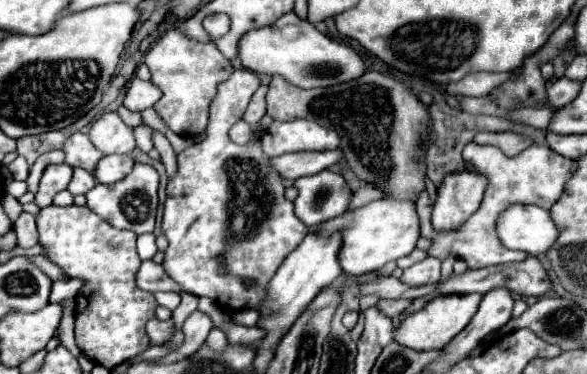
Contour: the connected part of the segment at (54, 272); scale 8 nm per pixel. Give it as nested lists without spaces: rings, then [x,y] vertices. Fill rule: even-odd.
[[[31,257],[31,261],[33,261],[33,263],[37,263],[37,265],[39,265],[39,267],[41,267],[41,269],[43,269],[43,271],[53,279],[53,281],[69,279],[69,277],[67,277],[67,275],[65,275],[57,265],[53,265],[47,257]]]

